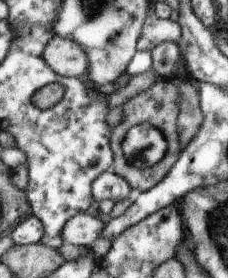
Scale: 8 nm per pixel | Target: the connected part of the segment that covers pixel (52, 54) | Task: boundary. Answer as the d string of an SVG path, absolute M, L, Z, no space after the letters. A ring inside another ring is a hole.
M53 37L43 47L43 59L61 77L77 79L87 73L87 55L73 39Z

